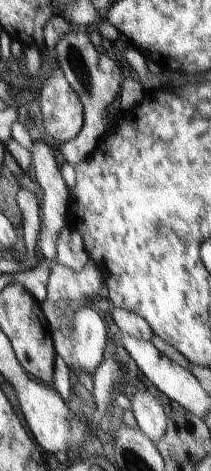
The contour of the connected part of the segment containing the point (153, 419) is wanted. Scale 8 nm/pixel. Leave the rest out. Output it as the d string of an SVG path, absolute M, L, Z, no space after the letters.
M138 391L131 402L137 427L156 444L166 433L168 419L158 399L148 391Z

